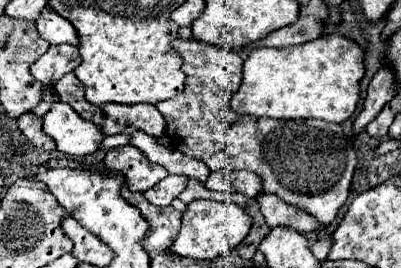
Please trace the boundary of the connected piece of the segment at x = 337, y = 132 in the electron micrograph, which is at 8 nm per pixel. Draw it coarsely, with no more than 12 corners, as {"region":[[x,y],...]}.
{"region":[[176,37],[172,149],[330,225],[356,153],[322,119],[232,111],[242,57]]}

